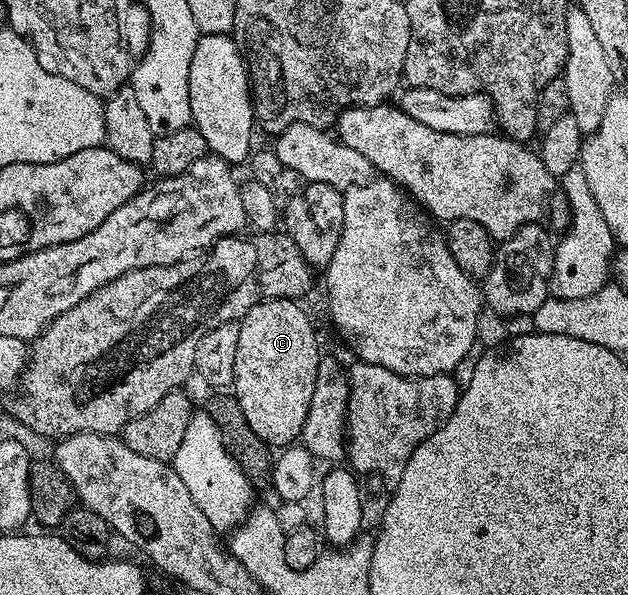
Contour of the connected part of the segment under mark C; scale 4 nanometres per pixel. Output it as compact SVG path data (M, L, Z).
M262 300L253 310L249 310L238 321L237 358L233 362L233 394L245 413L245 419L253 429L253 434L275 450L294 445L303 435L306 414L313 397L313 388L317 383L319 336L315 333L315 324L307 317L299 300Z

